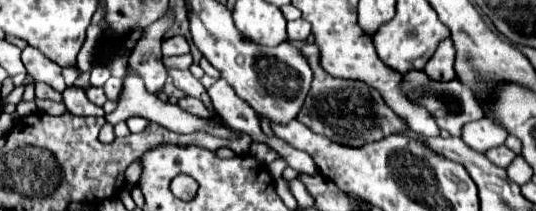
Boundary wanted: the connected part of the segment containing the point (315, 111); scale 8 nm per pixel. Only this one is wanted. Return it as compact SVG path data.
M306 44L302 48L302 54L308 58L308 64L314 72L314 80L304 106L296 116L298 122L306 124L312 132L322 134L336 144L344 144L352 148L360 148L370 142L378 142L390 134L402 134L408 130L408 124L384 102L384 98L376 88L370 88L356 80L350 82L350 80L332 78L326 72L322 72L316 44Z

